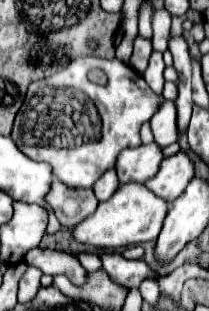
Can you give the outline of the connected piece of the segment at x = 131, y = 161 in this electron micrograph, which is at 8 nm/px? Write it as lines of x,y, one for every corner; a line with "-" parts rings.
150,142
150,144
138,146
138,148
122,150
114,168
118,170
122,184
146,182
152,176
156,176
162,160
164,160
162,146
158,146
156,142

